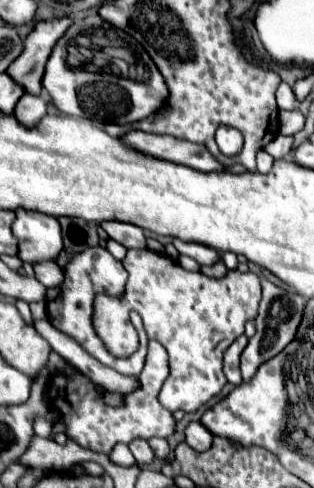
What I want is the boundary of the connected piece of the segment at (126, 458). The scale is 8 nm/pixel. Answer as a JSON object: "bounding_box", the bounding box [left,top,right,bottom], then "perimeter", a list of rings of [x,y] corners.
{"bounding_box":[110,443,135,466],"perimeter":[[[118,443],[110,452],[110,458],[113,462],[121,466],[132,466],[135,463],[134,456],[132,455],[128,445]]]}

